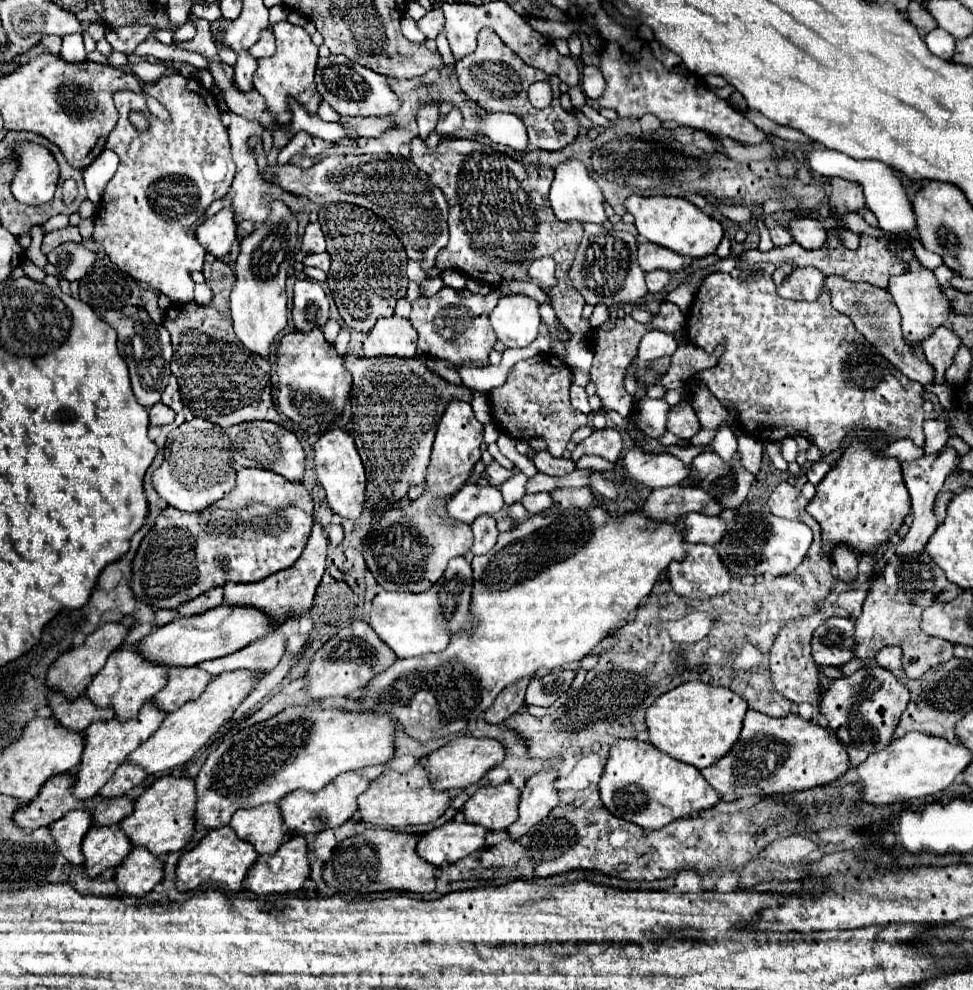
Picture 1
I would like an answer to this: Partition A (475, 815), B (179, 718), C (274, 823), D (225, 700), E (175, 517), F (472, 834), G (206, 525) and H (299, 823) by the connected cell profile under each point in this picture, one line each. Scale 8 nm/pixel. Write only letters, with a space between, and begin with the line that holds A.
A
B D
C
E G
F
H

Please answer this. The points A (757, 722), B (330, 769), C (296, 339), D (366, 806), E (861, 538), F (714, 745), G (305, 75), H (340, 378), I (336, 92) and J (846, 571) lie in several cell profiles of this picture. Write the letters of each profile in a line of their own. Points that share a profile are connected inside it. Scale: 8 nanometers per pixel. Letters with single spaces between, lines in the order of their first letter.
A
B
C H
D
E
F
G
I
J

